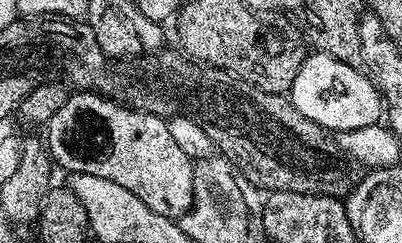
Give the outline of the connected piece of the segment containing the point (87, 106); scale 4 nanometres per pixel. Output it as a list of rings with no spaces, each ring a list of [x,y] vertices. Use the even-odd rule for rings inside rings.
[[[73,92],[70,93],[67,104],[63,104],[63,108],[59,108],[59,112],[55,112],[55,116],[51,116],[51,120],[47,124],[49,130],[49,142],[47,138],[47,150],[51,155],[52,161],[57,162],[63,169],[69,170],[70,175],[90,174],[91,176],[103,176],[103,180],[115,180],[115,184],[123,184],[123,188],[127,188],[127,192],[135,192],[135,196],[139,196],[139,200],[143,200],[143,204],[147,204],[147,208],[151,208],[151,212],[159,212],[159,216],[167,216],[168,218],[177,220],[181,215],[186,214],[193,206],[193,168],[194,163],[185,155],[183,148],[179,148],[179,144],[175,144],[174,137],[169,131],[168,121],[160,114],[148,114],[142,110],[133,110],[129,106],[123,106],[119,102],[112,102],[111,99],[105,98],[101,94],[92,92]]]

